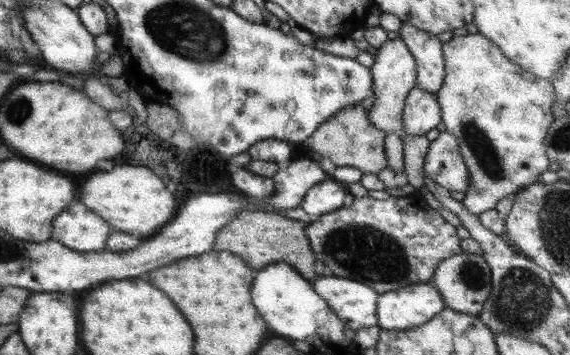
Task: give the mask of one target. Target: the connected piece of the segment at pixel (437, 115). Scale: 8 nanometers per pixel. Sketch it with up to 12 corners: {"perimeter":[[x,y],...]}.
{"perimeter":[[408,93],[405,136],[425,135],[441,121],[435,94]]}

